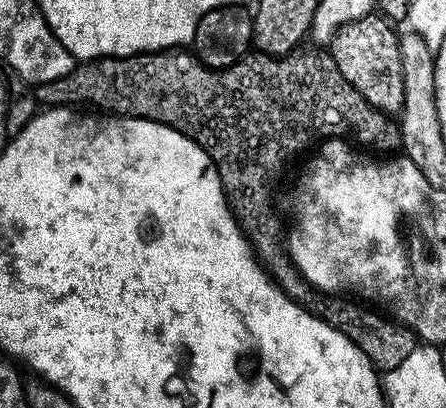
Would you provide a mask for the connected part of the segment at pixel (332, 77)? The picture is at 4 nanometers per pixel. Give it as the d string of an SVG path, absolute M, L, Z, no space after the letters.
M312 49L306 50L305 53L300 52L293 51L285 57L249 55L243 61L231 65L229 69L206 67L188 51L136 53L133 57L99 57L77 64L62 79L36 85L34 97L44 107L80 107L83 106L80 104L84 100L93 101L97 110L121 117L161 121L163 125L174 127L182 135L194 139L194 143L198 143L210 155L216 170L220 172L228 204L232 206L245 237L251 241L257 258L268 270L272 280L293 299L321 315L326 315L326 320L335 329L345 333L372 360L373 365L380 367L385 363L387 370L393 369L398 367L398 363L402 363L402 359L410 356L410 351L416 349L416 334L387 316L379 317L376 313L359 309L356 306L359 304L352 299L348 299L344 309L340 309L338 302L330 301L334 299L325 299L313 289L308 280L296 270L291 255L286 251L286 237L282 232L282 225L280 229L280 217L272 206L272 193L267 189L267 185L268 180L311 141L347 139L369 150L396 151L401 148L400 127L389 114L374 108L353 85L342 79L342 71L338 71L331 52L315 53Z

